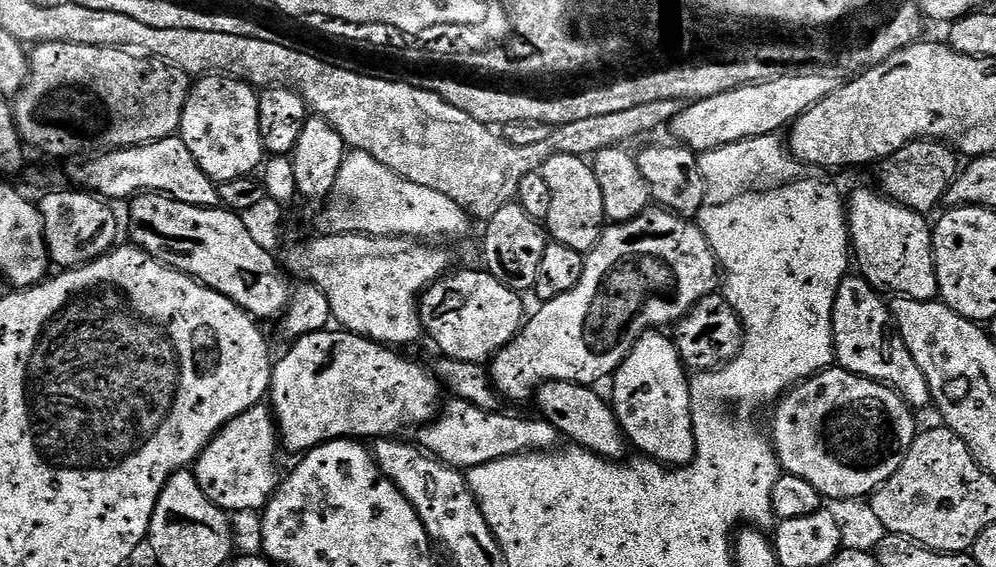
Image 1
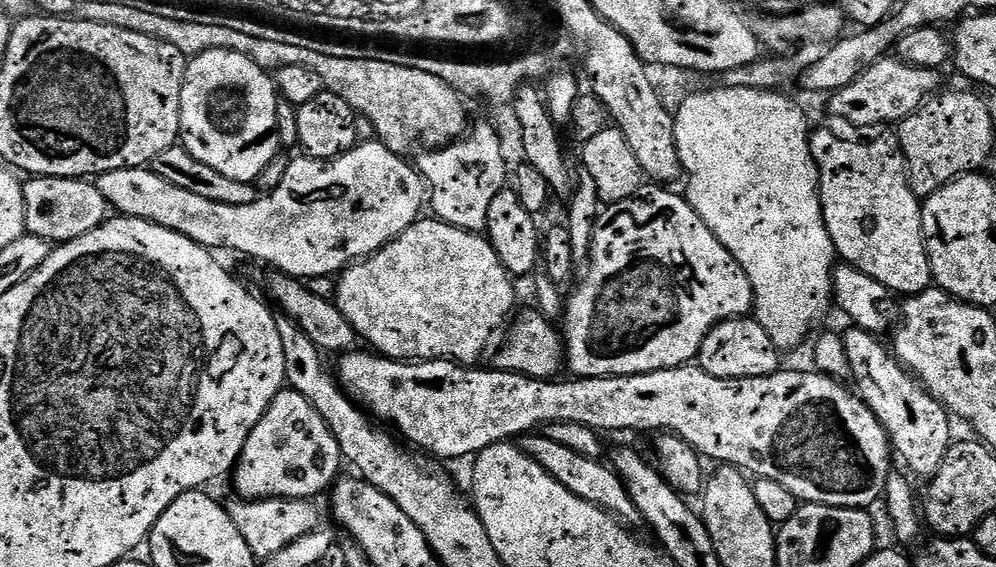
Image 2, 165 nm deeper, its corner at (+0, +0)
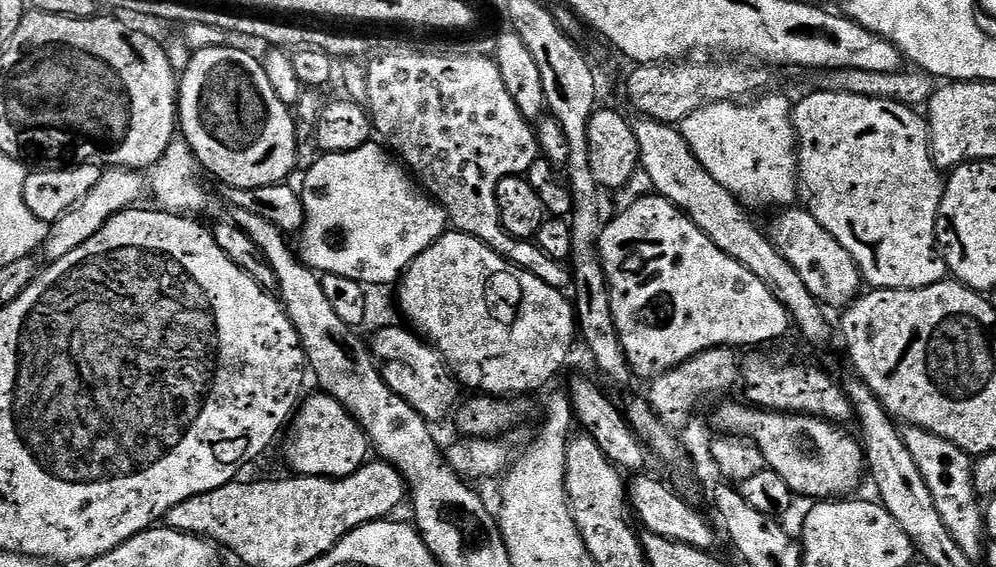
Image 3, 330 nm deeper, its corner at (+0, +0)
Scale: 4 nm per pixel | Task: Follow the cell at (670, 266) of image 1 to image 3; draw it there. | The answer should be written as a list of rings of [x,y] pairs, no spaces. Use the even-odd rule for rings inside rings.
[[[659,194],[645,195],[633,199],[631,203],[633,204],[629,208],[622,209],[609,224],[607,221],[601,227],[598,251],[600,260],[604,263],[604,273],[608,279],[610,310],[614,316],[614,326],[618,332],[618,338],[622,342],[622,350],[626,354],[628,364],[637,377],[648,376],[647,378],[655,378],[661,376],[670,370],[674,370],[682,362],[686,362],[711,348],[732,348],[737,346],[736,344],[764,346],[760,344],[768,344],[771,340],[776,340],[779,336],[786,335],[788,328],[790,332],[788,311],[784,309],[782,302],[778,302],[778,298],[774,298],[774,294],[770,294],[766,282],[762,282],[762,278],[754,278],[754,274],[750,274],[750,270],[746,270],[746,266],[742,265],[741,262],[735,261],[734,258],[728,257],[722,250],[718,250],[718,246],[714,246],[714,242],[710,242],[710,238],[706,238],[706,234],[702,234],[702,230],[686,213],[681,212],[676,205],[671,204],[665,196]]]

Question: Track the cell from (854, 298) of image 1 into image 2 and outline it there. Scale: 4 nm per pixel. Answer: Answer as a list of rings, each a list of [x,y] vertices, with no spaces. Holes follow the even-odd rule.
[[[859,326],[849,327],[849,332],[843,333],[844,345],[846,346],[846,356],[852,367],[851,379],[860,383],[858,387],[858,395],[866,406],[870,406],[870,410],[878,418],[878,422],[882,422],[882,426],[886,430],[889,440],[892,441],[892,447],[895,455],[900,456],[908,463],[907,471],[913,477],[924,476],[930,478],[942,466],[942,462],[946,458],[948,449],[954,443],[952,437],[952,424],[950,413],[943,404],[924,389],[923,384],[896,359],[895,355],[887,347],[884,348],[876,341],[877,337],[871,332],[864,331]]]

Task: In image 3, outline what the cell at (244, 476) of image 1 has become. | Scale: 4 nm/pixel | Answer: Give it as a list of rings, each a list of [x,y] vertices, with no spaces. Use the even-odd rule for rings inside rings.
[[[323,394],[315,395],[310,397],[305,404],[303,401],[295,409],[290,420],[292,445],[288,448],[288,464],[292,467],[291,471],[297,476],[331,476],[333,478],[354,474],[369,459],[368,435],[360,429],[355,418],[334,397]]]

